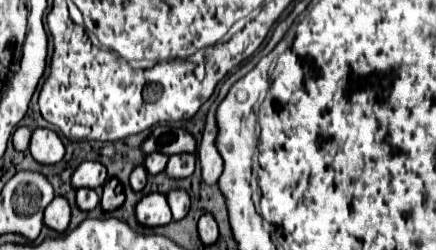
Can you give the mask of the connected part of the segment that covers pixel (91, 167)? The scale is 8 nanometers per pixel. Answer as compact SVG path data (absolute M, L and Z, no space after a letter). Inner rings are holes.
M82 162L72 174L74 188L100 188L106 182L108 174L100 162Z

